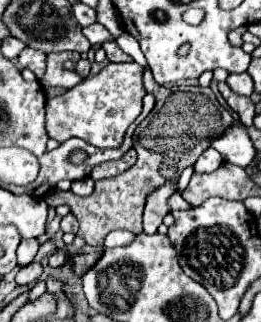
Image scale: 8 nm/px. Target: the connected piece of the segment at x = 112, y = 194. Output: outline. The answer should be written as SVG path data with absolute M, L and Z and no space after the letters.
M161 86L153 96L155 106L151 114L137 126L133 134L137 162L127 172L97 180L93 194L85 198L73 192L61 192L57 188L45 196L47 204L67 204L71 208L71 214L79 222L77 236L81 236L89 246L101 246L103 238L111 230L129 230L133 234L141 234L141 216L147 196L167 182L177 182L181 172L187 166L193 166L197 158L211 146L213 138L235 126L235 118L217 102L211 88L169 90Z

